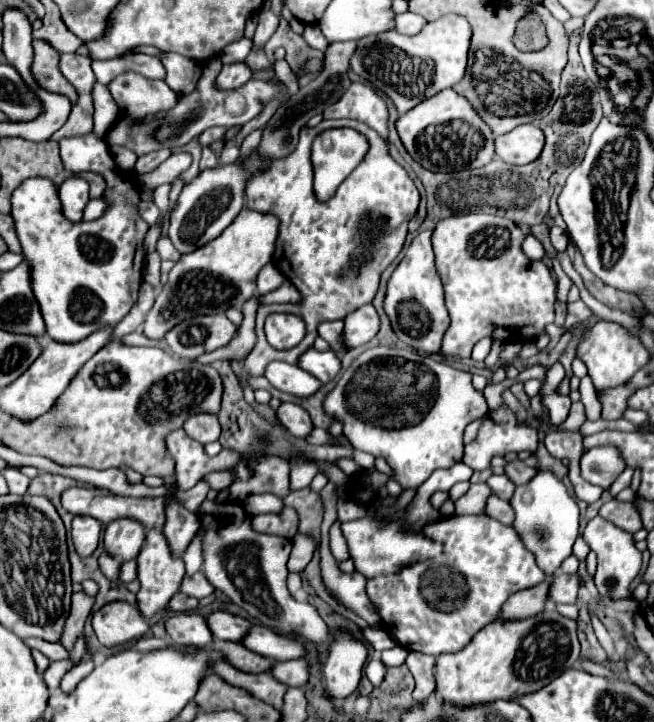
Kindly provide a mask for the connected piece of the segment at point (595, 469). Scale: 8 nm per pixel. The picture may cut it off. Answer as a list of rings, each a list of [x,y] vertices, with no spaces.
[[[594,446],[582,454],[580,468],[584,480],[608,490],[618,474],[626,468],[626,462],[616,446]]]

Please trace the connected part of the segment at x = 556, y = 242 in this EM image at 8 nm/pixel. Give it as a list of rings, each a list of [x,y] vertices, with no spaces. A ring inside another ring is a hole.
[[[558,226],[550,228],[550,242],[558,252],[564,252],[564,236],[566,236],[566,232],[562,228]]]

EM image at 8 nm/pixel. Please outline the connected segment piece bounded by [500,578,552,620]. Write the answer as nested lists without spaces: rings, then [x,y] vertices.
[[[546,578],[540,582],[540,586],[532,586],[528,590],[520,590],[508,598],[508,602],[502,606],[502,620],[522,620],[528,616],[536,616],[546,608],[548,602],[548,586],[552,584],[552,578]]]

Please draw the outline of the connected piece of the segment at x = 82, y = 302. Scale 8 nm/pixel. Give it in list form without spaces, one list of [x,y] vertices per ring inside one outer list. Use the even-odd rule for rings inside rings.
[[[93,132],[77,137],[63,138],[59,141],[60,155],[64,168],[71,173],[98,171],[106,178],[104,198],[108,200],[108,210],[104,218],[94,222],[68,222],[60,210],[56,196],[56,186],[48,178],[28,178],[12,192],[12,218],[16,222],[16,236],[20,238],[22,254],[30,264],[32,292],[40,304],[40,312],[46,322],[46,332],[56,342],[80,342],[92,332],[118,324],[138,300],[138,288],[144,268],[144,248],[142,238],[146,234],[146,224],[138,216],[136,204],[140,202],[140,186],[130,178],[128,172],[120,170],[110,156],[108,144]]]

